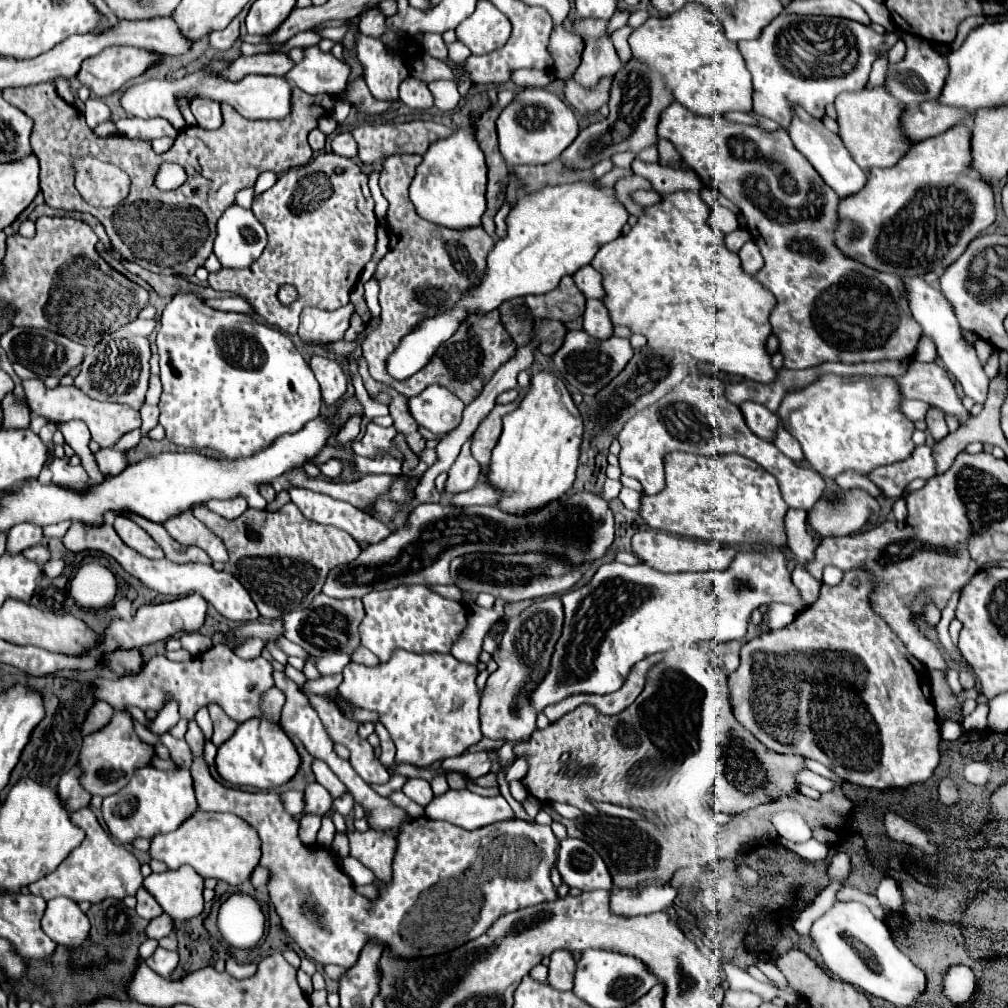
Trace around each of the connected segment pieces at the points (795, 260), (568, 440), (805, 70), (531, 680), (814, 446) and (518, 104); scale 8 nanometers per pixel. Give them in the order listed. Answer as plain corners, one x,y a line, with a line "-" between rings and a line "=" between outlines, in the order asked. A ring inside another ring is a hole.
672,101
660,115
658,135
674,143
676,151
698,173
706,187
718,189
746,217
748,231
764,257
764,267
756,273
756,277
774,293
778,301
770,315
770,323
772,333
780,341
786,369
808,369
824,361
860,363
880,359
912,359
922,327
918,327
910,313
904,281
896,275
862,267
860,263
846,259
834,247
832,233
840,197
824,183
818,171
810,167
808,159
796,151
786,129
766,131
756,125
726,121
720,115
700,117
682,107
678,101
=
544,371
536,373
520,407
504,417
502,435
496,447
492,449
492,459
486,477
488,483
500,493
496,507
508,515
526,517
546,507
546,503
560,499
574,483
574,473
578,467
578,443
582,443
582,417
578,415
578,409
564,381
554,377
552,373
544,373
=
780,13
770,25
766,25
762,29
762,33
756,39
738,43
740,53
746,61
746,67
752,73
754,111
768,119
774,119
782,127
788,127
790,125
790,107
798,103
806,111
810,111
810,115
820,119
824,115
824,107
834,103
840,93
864,89
872,63
880,57
880,53
886,53
898,39
900,39
898,31
876,33
870,25
862,25
852,19
826,17
826,15
=
558,595
528,605
516,619
512,617
508,621
508,631
492,655
492,659
498,663
498,669
488,677
480,701
480,729
484,737
518,741
528,739
534,733
536,713
528,703
528,695
536,687
538,679
546,675
550,655
554,653
554,645
562,635
562,625
564,609
=
822,373
814,383
786,393
778,417
798,439
808,463
826,479
846,471
868,475
876,467
910,457
914,423
900,411
902,391
894,377
844,377
=
528,87
522,89
510,105
506,105
496,121
500,153
510,167
518,165
544,165
554,159
578,137
578,121
574,111
554,93

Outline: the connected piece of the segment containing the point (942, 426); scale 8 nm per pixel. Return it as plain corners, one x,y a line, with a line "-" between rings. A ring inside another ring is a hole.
932,407
928,411
926,423
928,423
928,431
934,437
934,441
940,441
940,439
944,439
948,435
948,427
946,427
944,415
942,415
942,411
938,411
938,407

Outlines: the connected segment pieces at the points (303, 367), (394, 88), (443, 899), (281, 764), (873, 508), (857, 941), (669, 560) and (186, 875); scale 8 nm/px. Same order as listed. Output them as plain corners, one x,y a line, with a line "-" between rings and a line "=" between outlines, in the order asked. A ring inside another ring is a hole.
180,293
160,315
156,343
162,379
160,425
166,431
166,439
180,447
210,447
218,455
246,457
268,447
278,435
298,431
306,421
320,415
320,385
290,337
250,315
222,313
206,307
192,293
=
358,37
358,59
364,67
364,79
374,99
398,99
398,85
408,77
408,67
400,51
388,49
374,37
=
274,671
274,681
286,695
280,725
298,735
312,757
330,765
338,779
348,787
354,801
362,805
370,829
396,833
394,877
388,883
376,881
378,899
360,897
332,853
310,849
298,839
298,821
284,811
278,793
250,793
226,787
210,775
208,763
204,761
202,731
198,731
194,721
188,723
186,743
194,757
190,773
194,779
198,809
234,813
258,831
262,839
260,865
268,867
272,873
268,883
270,901
274,903
288,935
310,959
322,965
334,963
350,969
358,961
364,945
370,941
380,941
394,957
400,959
440,955
480,937
498,917
510,911
558,899
550,881
550,869
556,863
560,841
550,825
508,819
466,831
446,821
432,821
428,817
412,819
408,811
394,805
390,799
380,797
344,759
336,755
334,741
328,737
308,695
282,671
-
448,881
456,881
456,885
446,889
=
254,717
240,723
236,733
218,747
216,769
220,777
232,785
248,785
264,791
288,783
300,769
300,755
278,723
=
844,491
838,503
818,501
810,513
810,525
820,535
856,533
870,513
878,513
880,505
864,491
=
834,903
820,919
814,921
810,937
818,947
826,967
846,983
864,991
874,991
876,997
884,997
894,1005
912,1005
926,987
926,977
892,941
888,925
874,917
864,903
=
648,529
632,537
632,553
648,567
654,567
664,573
680,573
680,571
724,571
730,565
730,559
734,559
736,549
722,547
716,543
688,541
=
192,867
152,873
144,879
142,887
162,905
164,913
172,919
186,921
202,913
204,883

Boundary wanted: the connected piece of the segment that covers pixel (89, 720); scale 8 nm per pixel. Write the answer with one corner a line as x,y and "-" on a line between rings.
96,701
96,703
90,707
90,711
86,713
86,719
84,719
84,723
82,723
80,733
82,733
82,735
90,735
90,733
94,733
98,727
104,727
104,725
110,721
110,715
112,715
112,713
114,713
114,709
112,709
108,703

